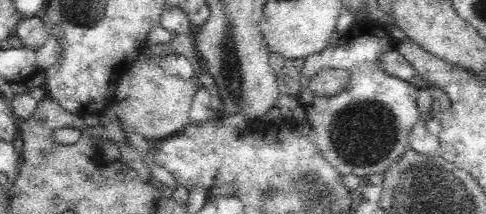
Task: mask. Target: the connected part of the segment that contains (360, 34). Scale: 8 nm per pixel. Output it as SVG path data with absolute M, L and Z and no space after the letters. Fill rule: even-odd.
M356 20L343 32L340 40L337 46L329 44L320 53L304 58L299 78L299 105L307 114L306 120L314 130L322 157L343 176L368 178L385 172L410 146L411 128L422 116L416 103L419 88L382 69L381 55L393 50L396 41L373 20ZM328 67L344 68L350 74L350 81L345 90L334 97L317 97L307 89L307 85L310 86L309 76Z

